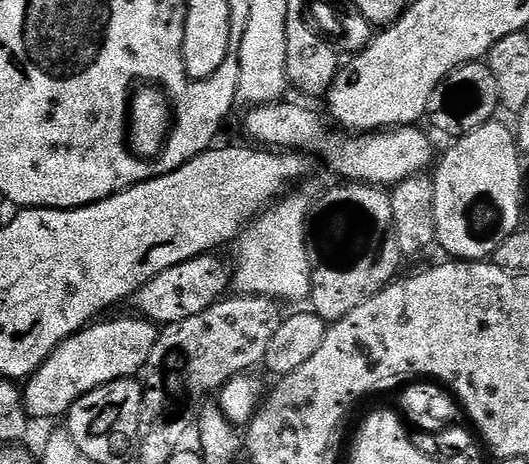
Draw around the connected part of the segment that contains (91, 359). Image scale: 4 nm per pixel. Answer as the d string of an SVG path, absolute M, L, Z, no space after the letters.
M137 314L132 315L121 316L118 320L102 319L100 322L94 322L82 328L80 332L64 340L49 355L47 362L43 362L43 366L39 366L39 370L35 370L35 374L24 381L25 411L29 413L30 417L37 419L38 416L41 420L49 420L52 416L64 417L68 413L69 407L79 398L83 398L83 394L116 380L128 380L136 377L144 368L147 358L151 355L151 350L155 347L159 328L152 320L144 319Z

